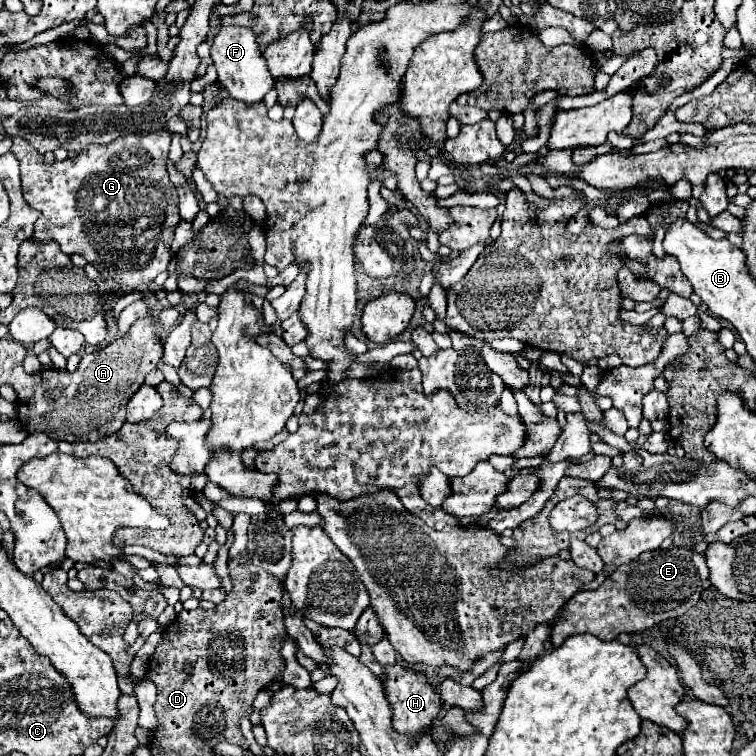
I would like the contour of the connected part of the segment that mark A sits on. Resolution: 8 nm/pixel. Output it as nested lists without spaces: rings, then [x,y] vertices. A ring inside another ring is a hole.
[[[139,318],[129,332],[123,338],[113,340],[105,348],[85,354],[81,358],[81,364],[75,372],[69,370],[41,370],[35,374],[25,374],[21,368],[17,368],[17,422],[27,432],[45,432],[53,440],[61,442],[99,442],[115,432],[125,424],[125,406],[131,400],[131,396],[139,390],[143,384],[143,378],[149,370],[157,366],[157,362],[163,356],[163,346],[157,334],[155,318]]]

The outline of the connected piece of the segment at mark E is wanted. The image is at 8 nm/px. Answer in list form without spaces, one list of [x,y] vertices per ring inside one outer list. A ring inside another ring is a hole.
[[[671,546],[669,550],[645,552],[627,566],[619,566],[615,574],[597,590],[577,592],[563,608],[555,622],[551,622],[551,642],[561,646],[573,634],[593,634],[599,640],[615,640],[619,634],[635,634],[657,626],[663,620],[683,616],[697,604],[703,582],[709,572],[705,566],[705,554],[695,552],[691,546]],[[629,578],[629,596],[627,596]]]

